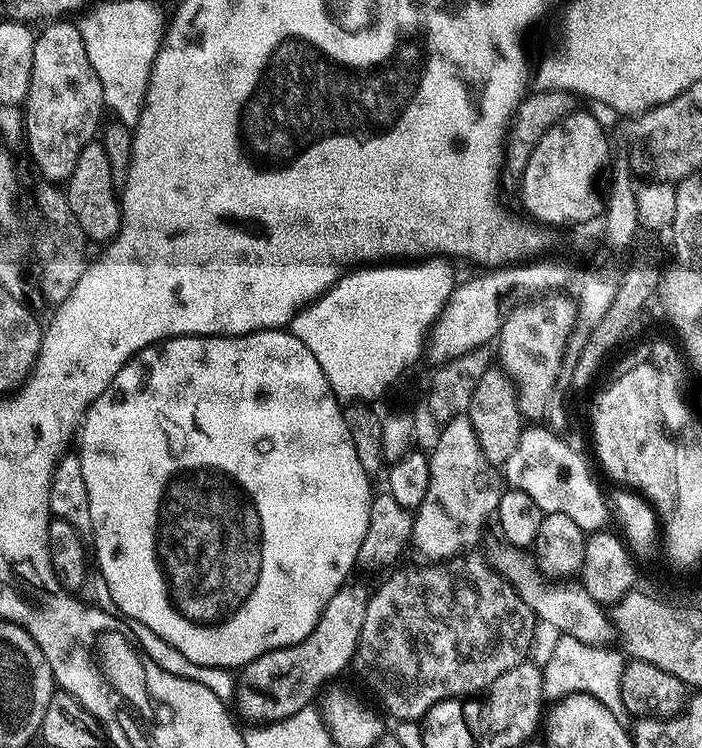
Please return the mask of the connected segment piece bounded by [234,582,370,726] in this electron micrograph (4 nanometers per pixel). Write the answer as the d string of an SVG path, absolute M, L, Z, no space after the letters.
M345 583L334 594L334 598L330 598L323 616L301 644L270 650L239 669L234 689L235 711L241 721L249 720L249 725L263 726L298 714L298 710L309 707L313 703L312 699L317 699L324 680L334 679L343 668L347 669L351 665L370 595L369 589L352 583Z

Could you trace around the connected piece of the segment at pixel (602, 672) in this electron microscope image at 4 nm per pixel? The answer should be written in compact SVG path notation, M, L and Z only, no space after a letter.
M561 633L546 662L543 665L543 690L545 699L555 702L562 697L572 696L574 693L586 693L595 700L602 702L609 712L619 715L624 712L622 702L621 680L624 673L625 657L617 650L610 650L604 646L590 649L580 644L576 638Z

